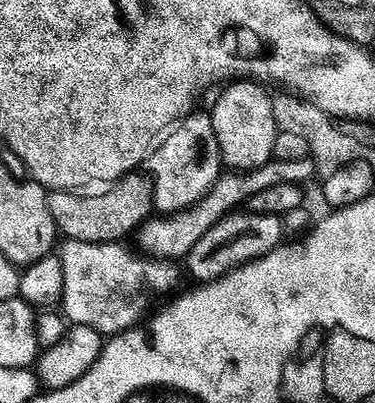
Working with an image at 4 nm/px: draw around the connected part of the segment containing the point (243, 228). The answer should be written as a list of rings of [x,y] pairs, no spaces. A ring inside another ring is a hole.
[[[249,209],[231,211],[220,221],[216,221],[216,225],[212,225],[212,229],[208,229],[208,233],[204,233],[200,241],[196,241],[196,245],[192,245],[192,249],[185,257],[184,266],[190,270],[191,277],[198,283],[218,279],[224,273],[248,261],[259,259],[264,253],[268,253],[283,242],[282,223],[283,220],[276,215],[256,213]]]

